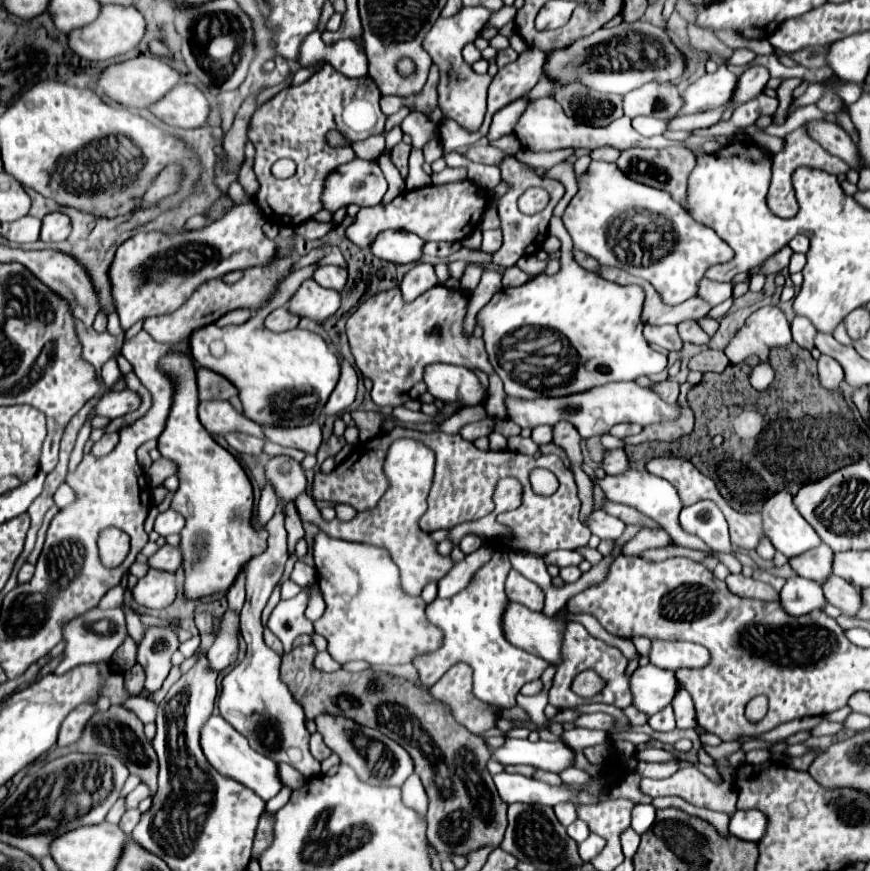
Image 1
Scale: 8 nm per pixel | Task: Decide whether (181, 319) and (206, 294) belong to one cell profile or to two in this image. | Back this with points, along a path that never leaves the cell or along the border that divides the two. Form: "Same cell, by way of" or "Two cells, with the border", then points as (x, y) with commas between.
Same cell, by way of (192, 307)

